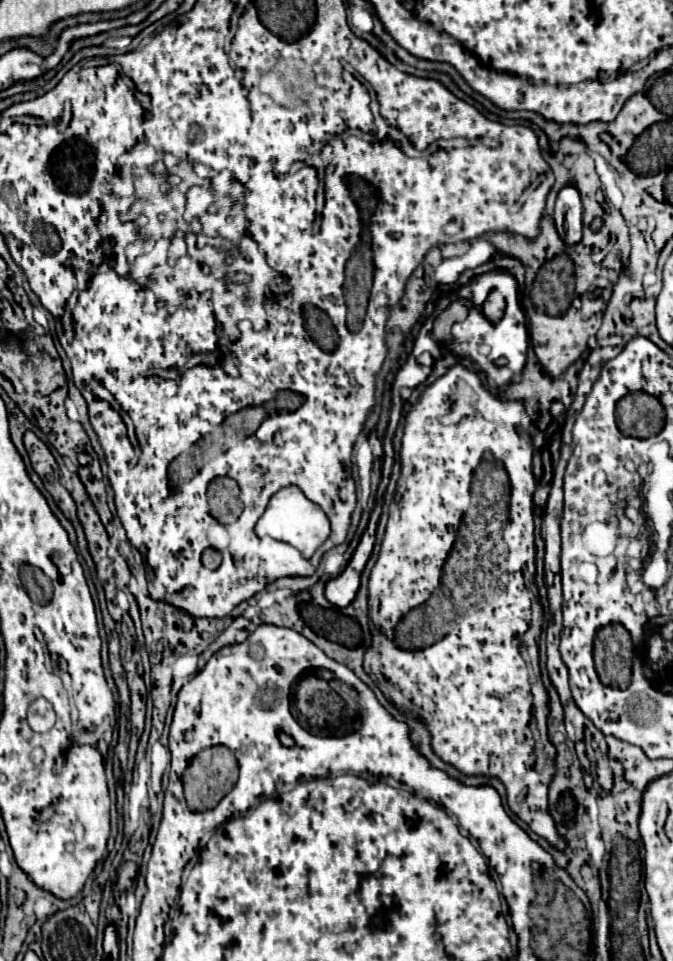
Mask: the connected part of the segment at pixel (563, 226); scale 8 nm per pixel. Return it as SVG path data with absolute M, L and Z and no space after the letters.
M567 184L559 190L557 202L555 202L555 226L559 236L563 236L565 244L577 244L581 240L581 196L579 190L573 184Z

